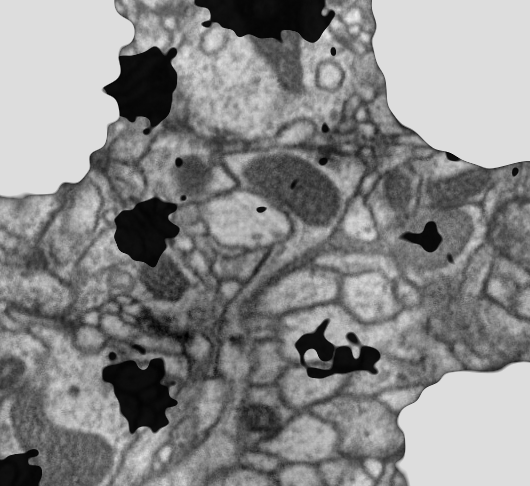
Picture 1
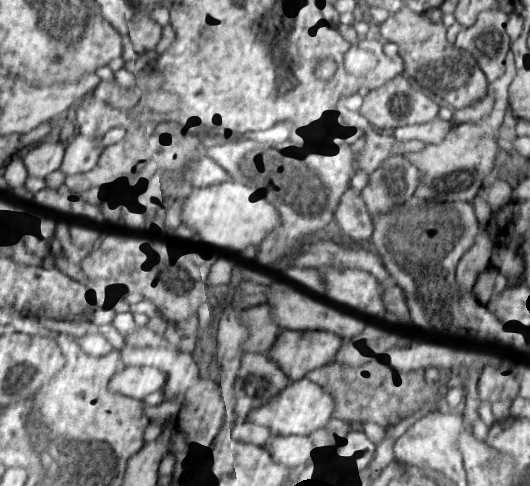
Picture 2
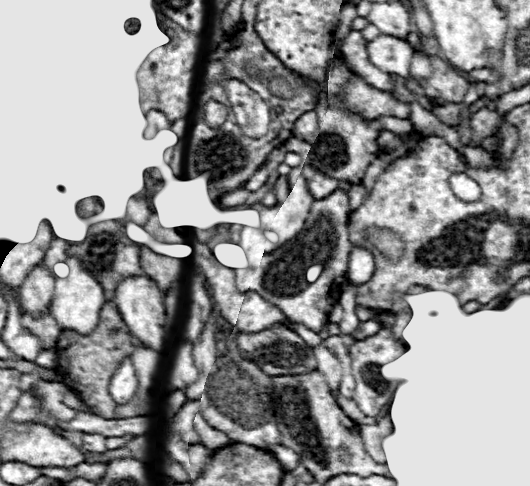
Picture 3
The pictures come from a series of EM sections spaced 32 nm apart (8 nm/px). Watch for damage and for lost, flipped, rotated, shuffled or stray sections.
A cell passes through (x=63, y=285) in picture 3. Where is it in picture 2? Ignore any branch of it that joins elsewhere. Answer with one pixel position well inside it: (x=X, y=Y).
(x=301, y=408)

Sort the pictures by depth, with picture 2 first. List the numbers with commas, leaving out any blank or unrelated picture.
2, 1, 3

